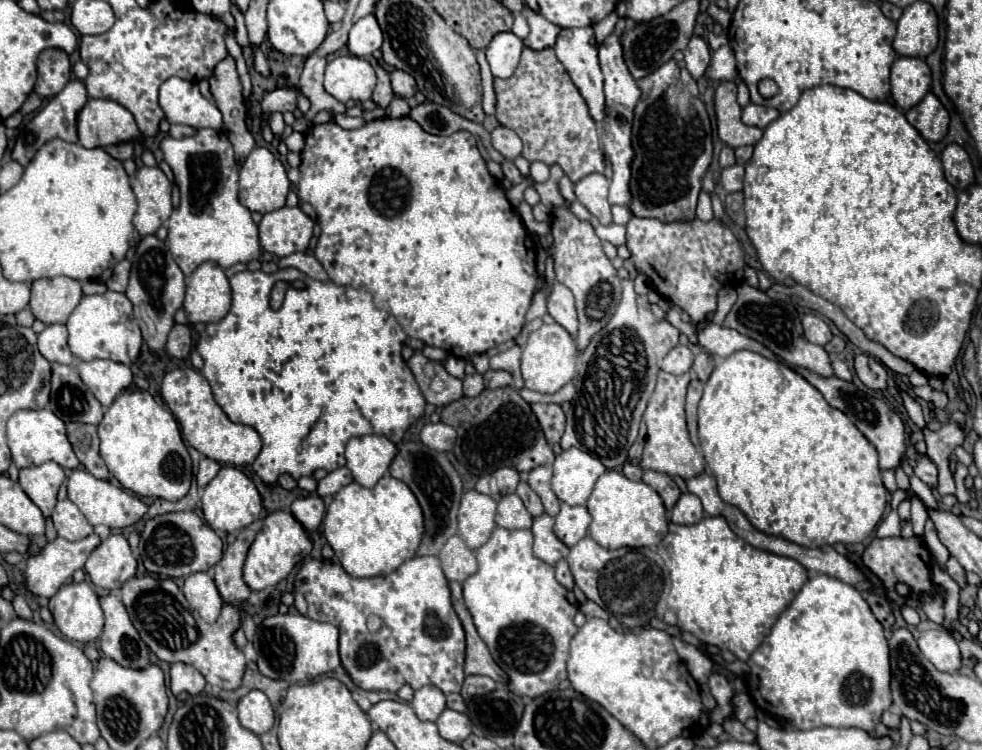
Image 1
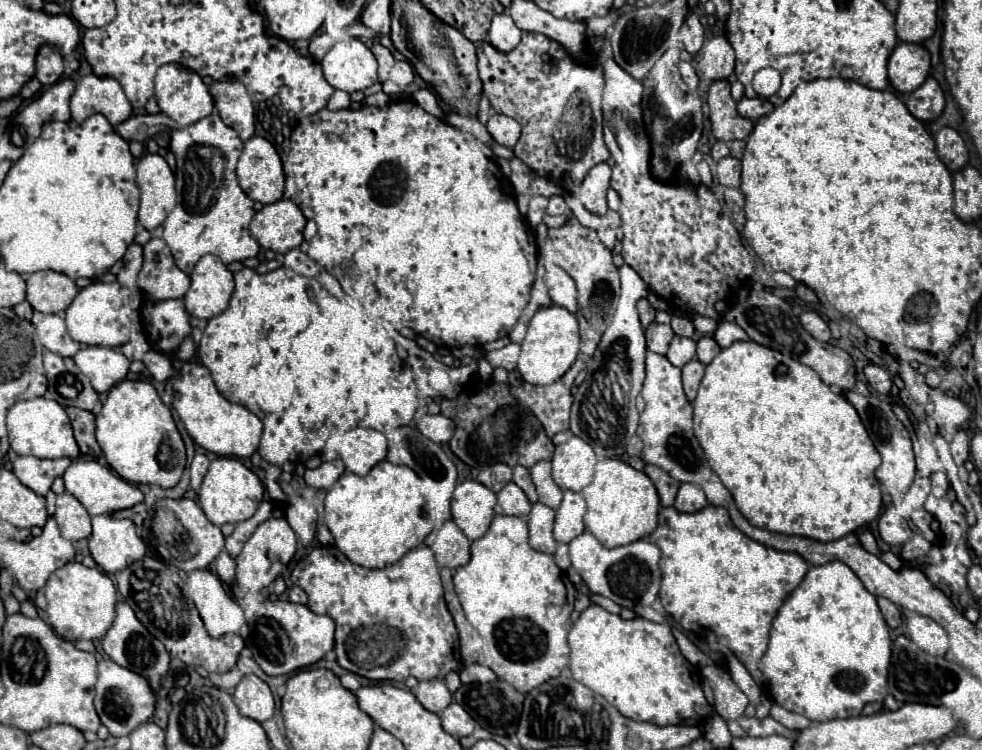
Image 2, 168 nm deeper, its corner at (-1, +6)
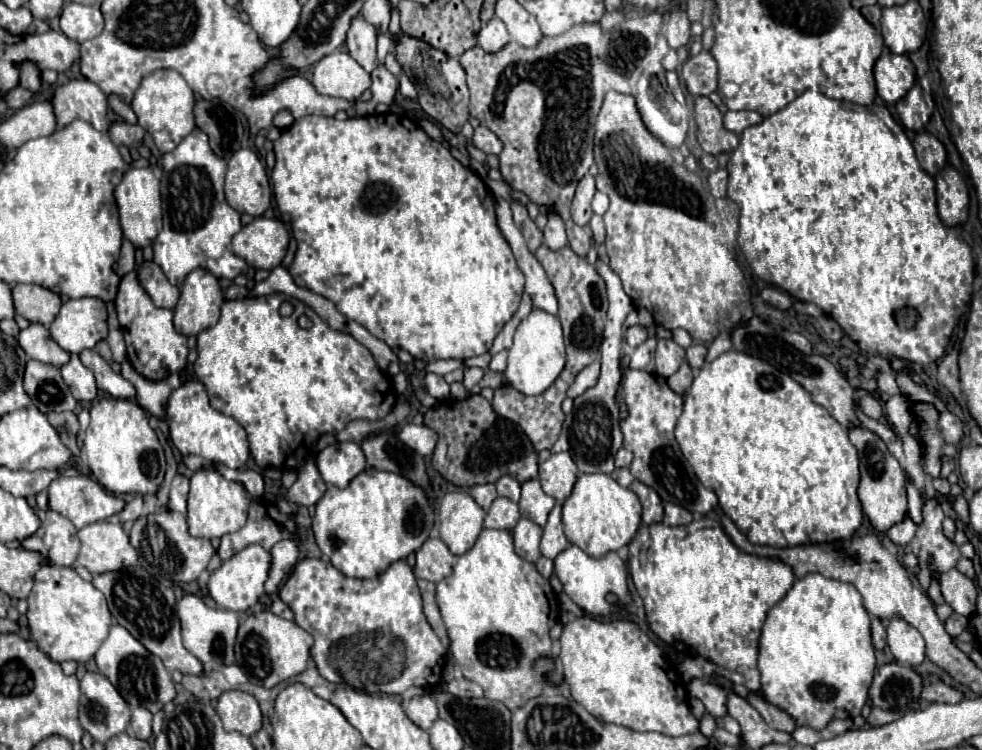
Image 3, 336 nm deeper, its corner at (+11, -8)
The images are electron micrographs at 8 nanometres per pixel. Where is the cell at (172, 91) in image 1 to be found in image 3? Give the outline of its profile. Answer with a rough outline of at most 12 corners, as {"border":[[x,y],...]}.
{"border":[[176,70],[142,80],[130,106],[166,154],[196,128]]}

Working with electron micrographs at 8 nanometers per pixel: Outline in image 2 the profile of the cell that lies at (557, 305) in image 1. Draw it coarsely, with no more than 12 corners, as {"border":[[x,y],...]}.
{"border":[[558,266],[546,268],[556,306],[576,314],[574,280]]}

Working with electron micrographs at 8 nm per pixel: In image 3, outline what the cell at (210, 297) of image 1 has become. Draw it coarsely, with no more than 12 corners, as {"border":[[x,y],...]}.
{"border":[[198,268],[182,284],[174,326],[196,336],[218,322],[224,292]]}

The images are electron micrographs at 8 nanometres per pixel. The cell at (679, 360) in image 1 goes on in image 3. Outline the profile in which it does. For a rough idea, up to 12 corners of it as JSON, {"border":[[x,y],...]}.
{"border":[[658,340],[656,374],[670,378],[684,362],[684,348]]}

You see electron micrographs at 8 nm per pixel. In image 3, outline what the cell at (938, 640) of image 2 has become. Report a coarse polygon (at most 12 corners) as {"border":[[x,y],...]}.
{"border":[[902,618],[886,626],[894,658],[918,666],[926,646],[916,628]]}

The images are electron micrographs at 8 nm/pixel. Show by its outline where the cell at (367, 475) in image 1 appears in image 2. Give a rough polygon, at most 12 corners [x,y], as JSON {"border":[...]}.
{"border":[[352,428],[338,452],[346,470],[366,476],[386,460],[378,430]]}

